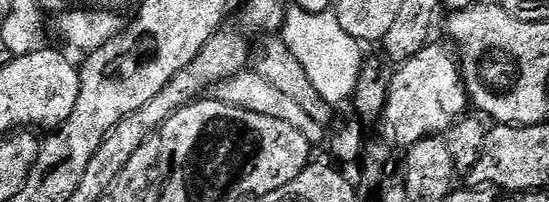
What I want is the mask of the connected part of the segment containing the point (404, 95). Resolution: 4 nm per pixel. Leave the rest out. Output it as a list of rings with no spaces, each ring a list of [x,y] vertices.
[[[427,45],[423,52],[411,56],[394,69],[389,95],[379,118],[386,143],[407,148],[424,138],[444,135],[466,113],[470,100],[461,80],[459,58],[446,46]]]

